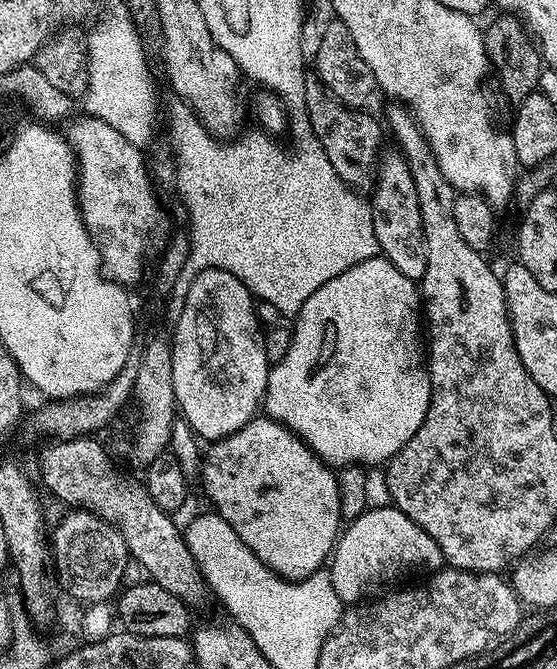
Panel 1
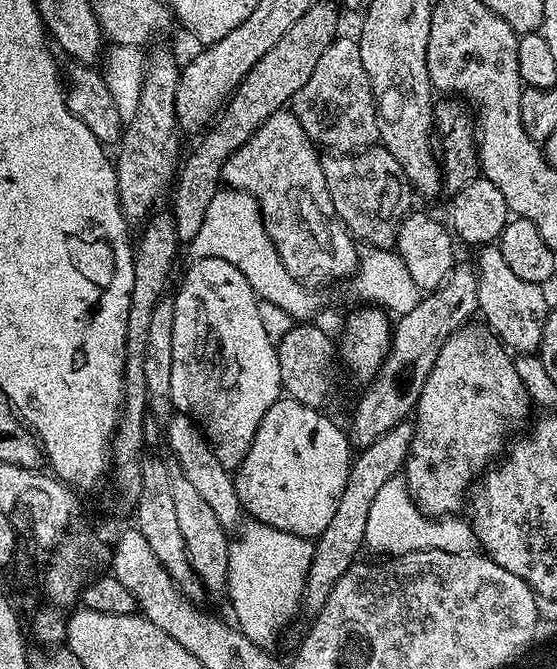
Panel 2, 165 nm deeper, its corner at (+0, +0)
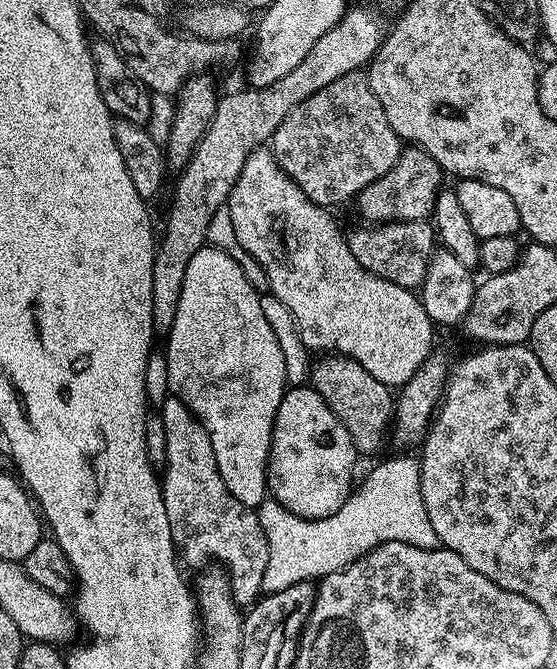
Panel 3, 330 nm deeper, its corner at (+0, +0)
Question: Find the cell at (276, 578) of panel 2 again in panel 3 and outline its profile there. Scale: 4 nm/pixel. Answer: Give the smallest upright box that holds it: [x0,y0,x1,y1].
[255,454,438,592]

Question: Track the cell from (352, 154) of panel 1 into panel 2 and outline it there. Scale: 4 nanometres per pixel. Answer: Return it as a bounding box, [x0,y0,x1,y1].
[322,146,402,248]

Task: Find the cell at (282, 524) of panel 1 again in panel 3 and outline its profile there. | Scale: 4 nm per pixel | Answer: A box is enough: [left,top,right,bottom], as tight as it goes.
[268,386,358,520]

